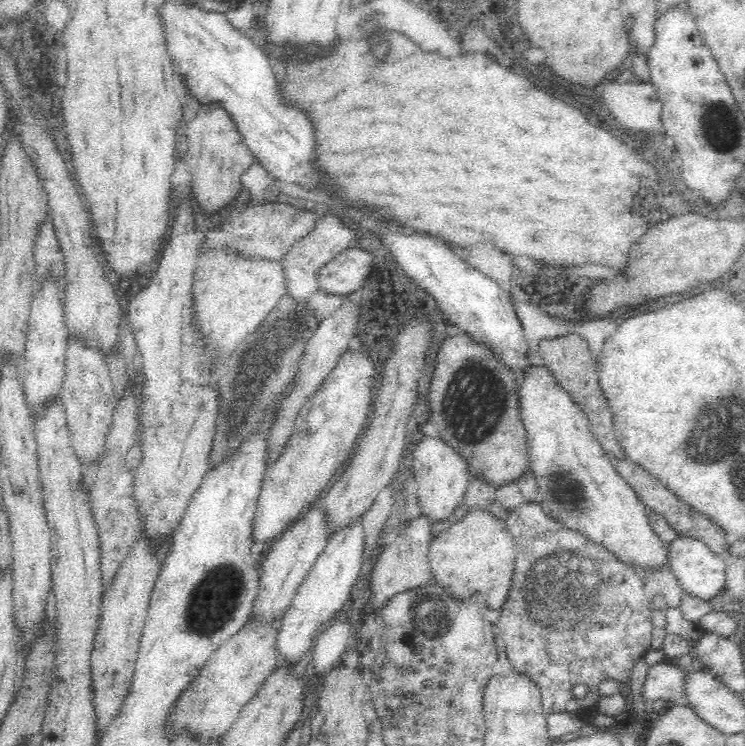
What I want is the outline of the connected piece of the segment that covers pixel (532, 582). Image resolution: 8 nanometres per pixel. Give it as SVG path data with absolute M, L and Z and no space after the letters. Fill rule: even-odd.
M522 502L522 504L515 506L509 510L508 517L505 520L506 531L512 536L514 542L516 542L516 548L518 548L518 560L516 560L516 576L514 576L514 582L512 582L512 590L510 590L510 600L506 602L502 614L500 614L500 620L498 620L498 634L500 638L506 642L506 650L508 650L508 658L514 666L514 670L518 674L524 674L528 676L532 682L536 682L536 686L540 688L540 694L542 694L542 708L546 714L550 712L564 712L568 714L574 714L580 716L582 720L586 721L588 718L597 715L599 712L599 706L597 702L601 699L599 694L598 685L603 680L616 680L622 685L626 685L629 680L629 676L642 659L644 654L650 650L650 642L652 642L652 607L650 608L651 601L644 596L644 586L642 586L642 580L638 578L638 574L634 572L628 565L622 564L618 559L611 557L602 546L595 545L590 540L584 538L578 532L565 528L559 521L551 518L548 514L542 511L542 507L536 502L531 503ZM574 684L584 684L588 688L588 692L592 696L568 696L572 694L570 690Z

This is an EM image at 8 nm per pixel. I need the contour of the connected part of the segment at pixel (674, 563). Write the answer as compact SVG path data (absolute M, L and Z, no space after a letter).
M680 535L670 544L669 561L671 571L677 576L686 595L710 599L722 597L722 592L726 588L725 557L710 550L710 544L687 535Z

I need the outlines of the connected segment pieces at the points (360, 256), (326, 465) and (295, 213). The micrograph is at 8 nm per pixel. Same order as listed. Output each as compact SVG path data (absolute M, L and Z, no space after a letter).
M351 246L315 271L319 291L344 297L360 290L372 266L368 252Z
M347 350L324 377L318 390L306 396L298 408L290 436L282 442L278 458L265 472L251 523L253 544L272 542L284 533L308 506L314 504L314 498L326 488L334 472L344 466L368 422L373 375L373 363L364 352Z
M278 197L263 205L250 205L242 208L234 218L223 224L219 229L206 232L207 246L222 246L223 243L233 243L244 255L259 256L260 258L284 259L293 244L300 241L307 234L313 232L322 216L312 212L304 204L284 201Z

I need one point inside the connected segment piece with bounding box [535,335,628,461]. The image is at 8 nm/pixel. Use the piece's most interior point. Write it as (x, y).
(568, 359)

